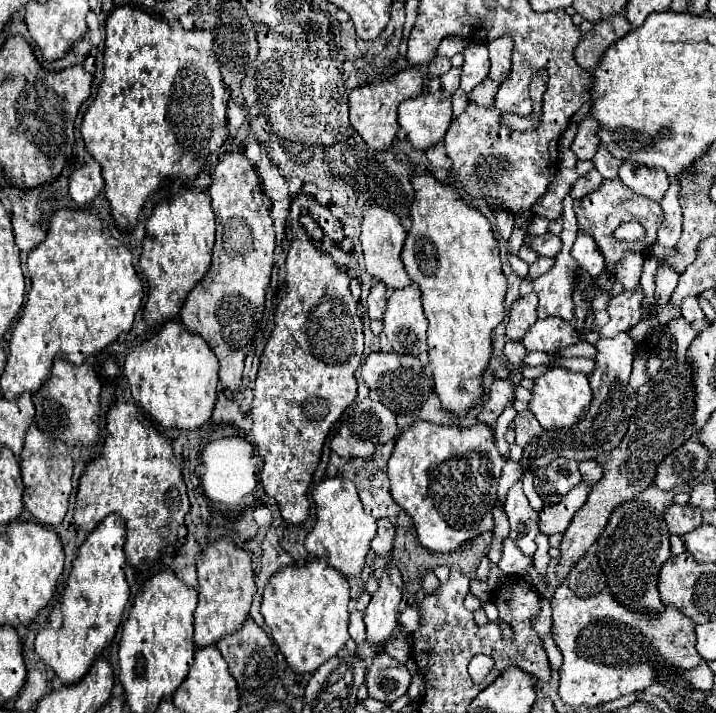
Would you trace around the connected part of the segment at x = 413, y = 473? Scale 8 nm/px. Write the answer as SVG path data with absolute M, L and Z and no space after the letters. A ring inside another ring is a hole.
M415 420L413 426L399 436L387 464L393 500L413 518L419 542L431 552L457 552L465 542L483 532L493 532L493 506L497 502L497 484L505 466L503 454L495 446L495 430L487 424L471 428L433 424Z

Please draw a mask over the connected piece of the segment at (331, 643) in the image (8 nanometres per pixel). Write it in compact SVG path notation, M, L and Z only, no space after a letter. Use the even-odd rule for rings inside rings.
M323 558L305 562L301 566L293 564L279 568L263 590L261 614L289 666L297 674L315 672L329 658L337 656L337 652L349 640L349 582Z

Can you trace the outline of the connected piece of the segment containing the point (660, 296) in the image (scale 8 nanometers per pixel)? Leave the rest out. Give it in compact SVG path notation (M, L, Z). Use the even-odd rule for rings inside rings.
M659 268L657 270L657 276L655 276L655 284L657 284L657 288L655 288L655 300L657 300L657 304L667 304L669 302L669 298L671 298L671 294L673 294L673 290L675 290L675 286L677 286L677 272L673 272L673 270L663 270L663 268Z

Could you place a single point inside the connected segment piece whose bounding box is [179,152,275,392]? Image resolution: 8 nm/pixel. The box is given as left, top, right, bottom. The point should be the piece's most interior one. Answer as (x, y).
(224, 308)

